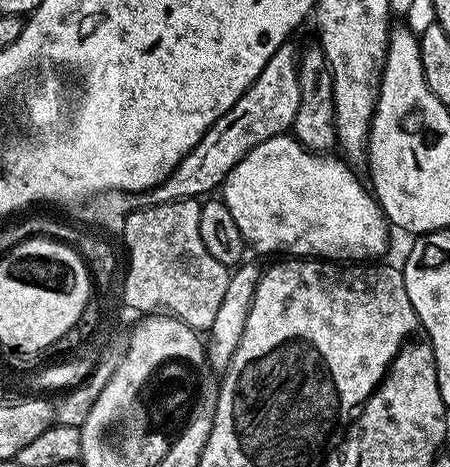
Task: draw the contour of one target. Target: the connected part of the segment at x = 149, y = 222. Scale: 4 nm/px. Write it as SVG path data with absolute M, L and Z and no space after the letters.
M179 199L173 203L153 203L151 205L141 206L135 211L131 211L123 220L124 237L122 243L124 247L132 249L132 274L128 278L127 298L128 303L135 304L136 307L153 308L155 306L164 306L175 310L176 318L190 325L198 333L207 332L210 325L214 325L214 316L222 306L226 294L226 285L228 284L229 268L224 267L202 245L200 253L160 253L160 255L138 255L136 251L136 231L200 231L198 221L200 220L200 199Z

